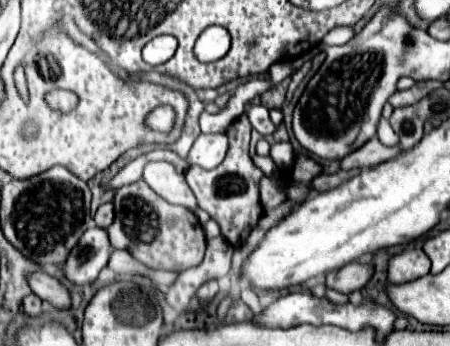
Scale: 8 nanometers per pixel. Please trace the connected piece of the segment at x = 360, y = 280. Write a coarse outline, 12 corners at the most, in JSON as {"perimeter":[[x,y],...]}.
{"perimeter":[[352,262],[330,272],[326,288],[350,294],[372,276],[370,264]]}

